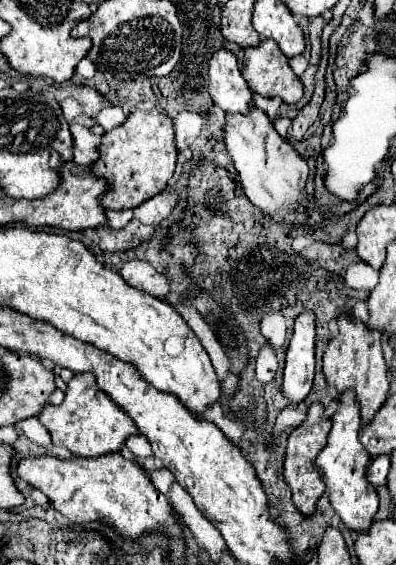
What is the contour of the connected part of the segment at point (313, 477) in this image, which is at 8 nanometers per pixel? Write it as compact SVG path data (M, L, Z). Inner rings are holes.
M312 404L308 408L308 414L306 414L306 420L290 432L288 436L288 446L286 446L286 458L284 458L284 480L286 484L290 486L292 490L292 502L294 506L300 510L300 514L304 518L310 518L316 510L316 502L320 500L320 496L324 494L324 480L320 478L320 472L316 470L316 456L318 452L326 446L326 438L328 438L328 432L330 432L330 418L324 414L324 408L322 404Z

